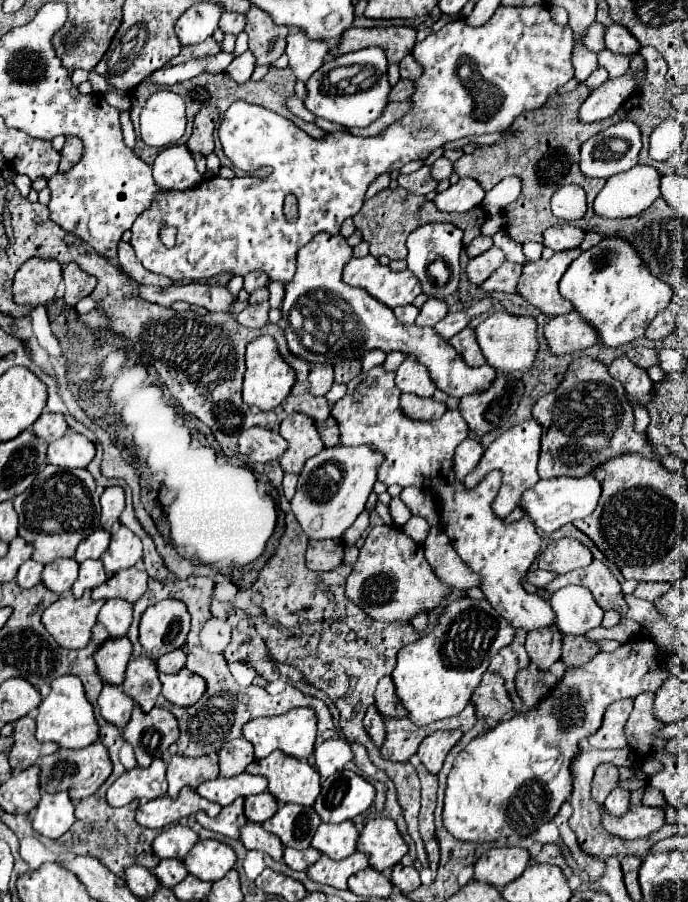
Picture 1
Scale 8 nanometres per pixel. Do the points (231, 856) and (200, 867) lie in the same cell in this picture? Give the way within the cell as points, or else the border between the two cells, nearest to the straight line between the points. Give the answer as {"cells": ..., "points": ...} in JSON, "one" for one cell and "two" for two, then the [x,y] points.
{"cells":"one","points":[[203,861]]}

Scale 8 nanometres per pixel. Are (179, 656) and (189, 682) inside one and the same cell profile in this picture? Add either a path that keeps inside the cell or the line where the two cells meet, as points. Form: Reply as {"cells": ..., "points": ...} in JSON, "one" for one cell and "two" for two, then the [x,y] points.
{"cells":"two","points":[[160,672],[166,674],[173,674],[178,673],[179,671],[181,671],[181,669],[185,668]]}

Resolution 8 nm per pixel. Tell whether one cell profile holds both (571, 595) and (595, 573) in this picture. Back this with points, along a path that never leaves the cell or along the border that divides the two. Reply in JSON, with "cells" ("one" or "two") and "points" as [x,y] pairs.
{"cells":"two","points":[[550,594],[570,584],[582,585],[589,589],[597,605],[604,611]]}

